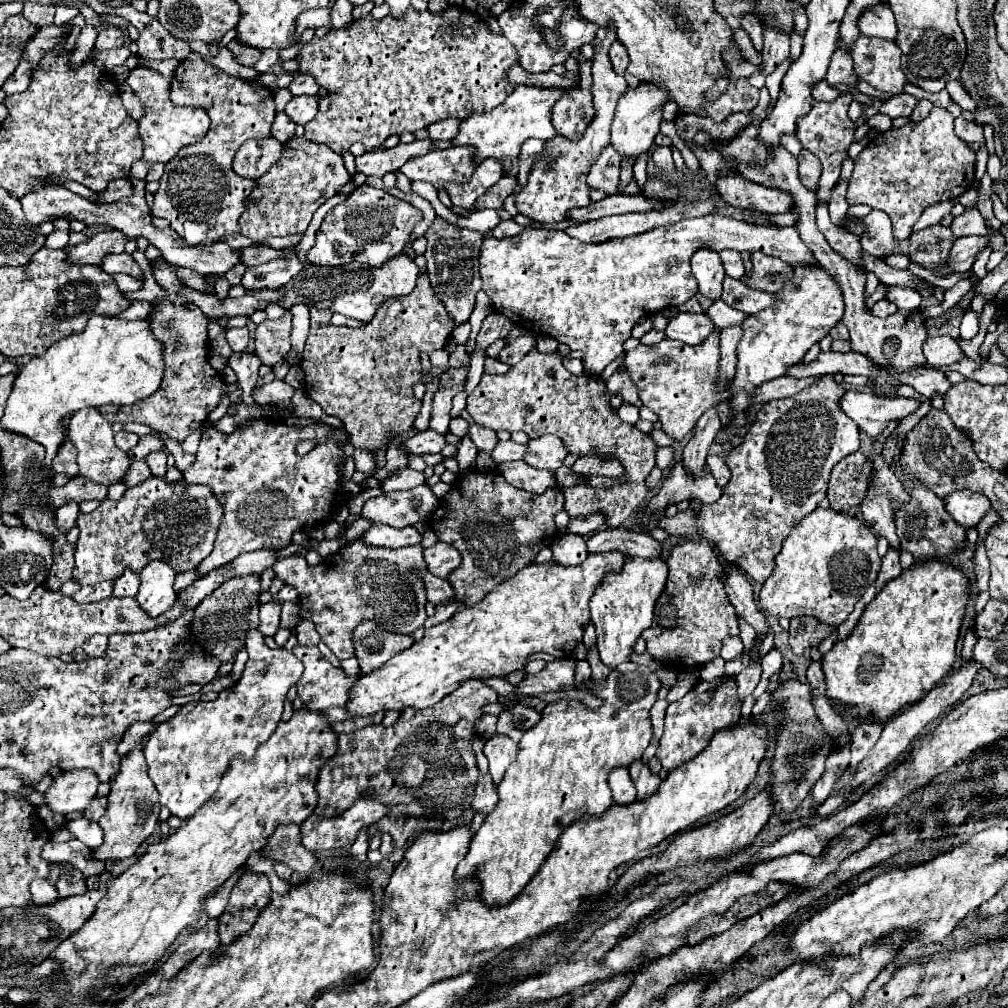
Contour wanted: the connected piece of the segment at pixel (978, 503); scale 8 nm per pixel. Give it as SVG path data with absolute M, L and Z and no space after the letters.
M959 490L945 498L945 508L951 512L951 516L959 526L969 530L981 524L983 516L991 510L991 502L987 502L987 496L983 494Z

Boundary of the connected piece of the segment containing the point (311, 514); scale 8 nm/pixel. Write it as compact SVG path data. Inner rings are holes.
M255 418L237 426L231 434L215 428L203 432L197 458L183 470L183 478L207 486L219 498L223 522L219 524L215 550L197 568L199 576L245 552L281 550L291 544L295 532L309 534L335 520L339 502L343 502L343 444L349 444L349 434L321 420L309 426L289 426L283 420ZM303 440L313 440L315 448L299 456L295 448Z

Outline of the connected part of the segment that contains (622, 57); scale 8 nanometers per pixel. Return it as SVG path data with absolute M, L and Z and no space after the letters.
M613 42L611 44L611 50L609 50L609 58L611 58L611 64L613 64L613 70L617 72L617 74L625 74L625 70L627 70L627 64L629 64L629 56L627 56L627 50L625 50L625 46L621 44L621 42Z

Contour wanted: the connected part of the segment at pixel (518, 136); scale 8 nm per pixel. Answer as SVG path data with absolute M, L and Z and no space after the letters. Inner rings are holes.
M517 86L513 94L495 110L487 114L471 114L461 122L459 134L453 138L453 144L471 144L477 148L475 160L477 164L485 158L503 158L503 156L517 156L521 144L527 138L551 140L555 138L555 128L551 124L551 110L555 102L567 90L551 90L551 88L537 88L537 86Z

